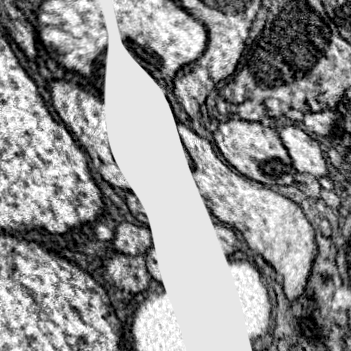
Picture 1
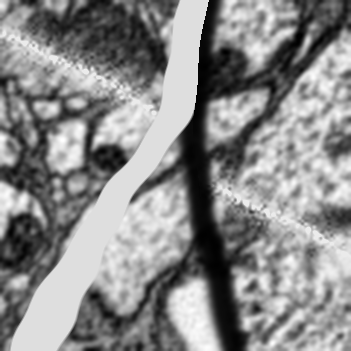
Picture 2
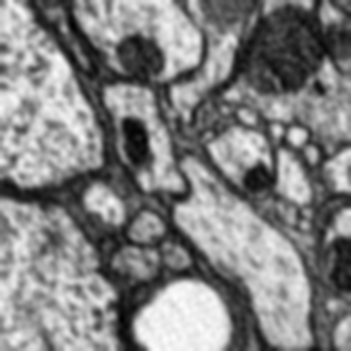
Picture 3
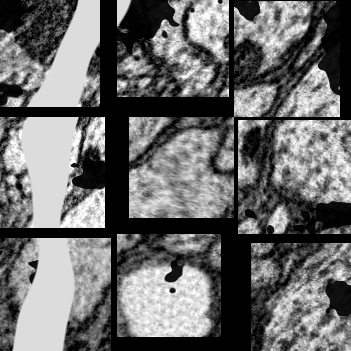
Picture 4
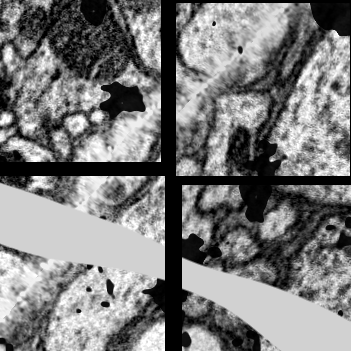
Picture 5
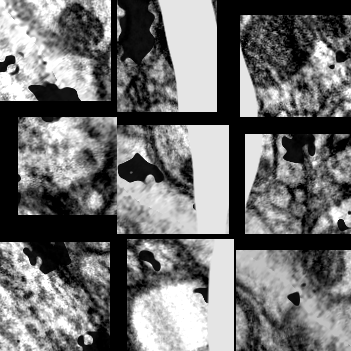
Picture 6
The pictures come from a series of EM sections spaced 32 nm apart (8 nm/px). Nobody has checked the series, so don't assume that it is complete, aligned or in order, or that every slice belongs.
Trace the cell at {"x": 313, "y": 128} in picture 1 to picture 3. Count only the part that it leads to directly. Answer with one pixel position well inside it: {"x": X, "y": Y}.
{"x": 297, "y": 137}

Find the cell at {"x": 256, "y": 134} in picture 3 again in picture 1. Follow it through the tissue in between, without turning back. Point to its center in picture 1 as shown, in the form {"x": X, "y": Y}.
{"x": 247, "y": 147}

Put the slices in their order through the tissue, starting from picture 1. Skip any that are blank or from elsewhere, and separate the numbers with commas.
1, 6, 2, 4, 5, 3

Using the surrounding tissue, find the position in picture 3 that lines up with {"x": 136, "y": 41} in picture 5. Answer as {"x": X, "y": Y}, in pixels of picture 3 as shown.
{"x": 232, "y": 53}

